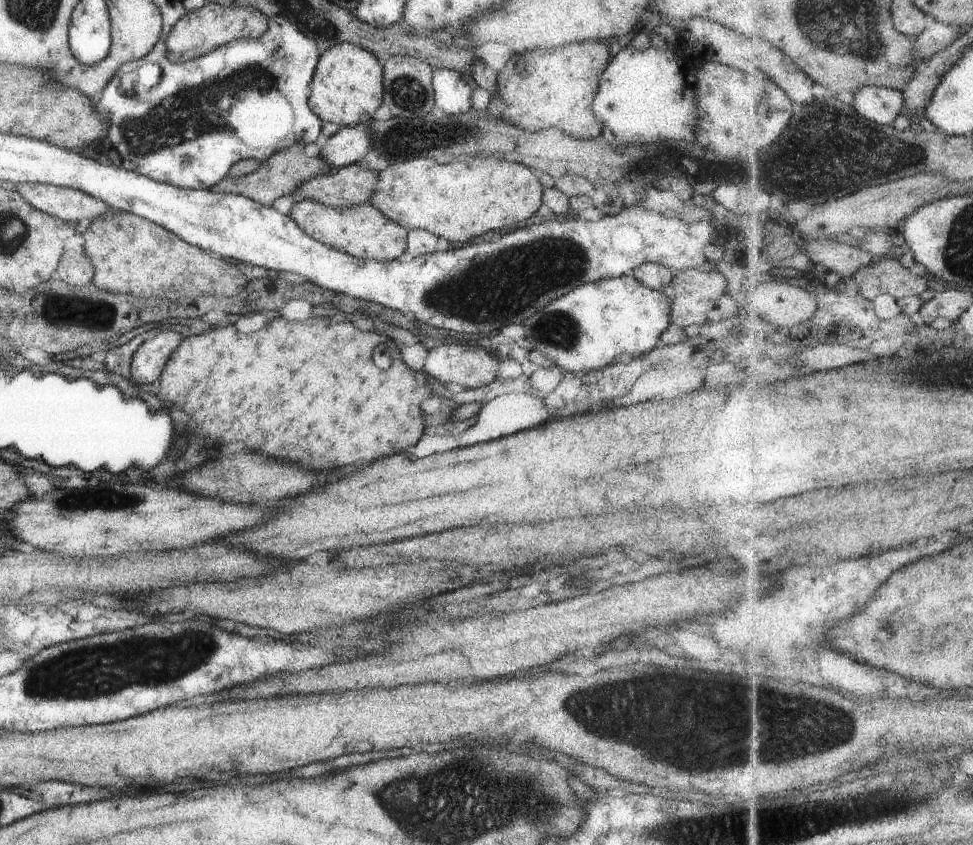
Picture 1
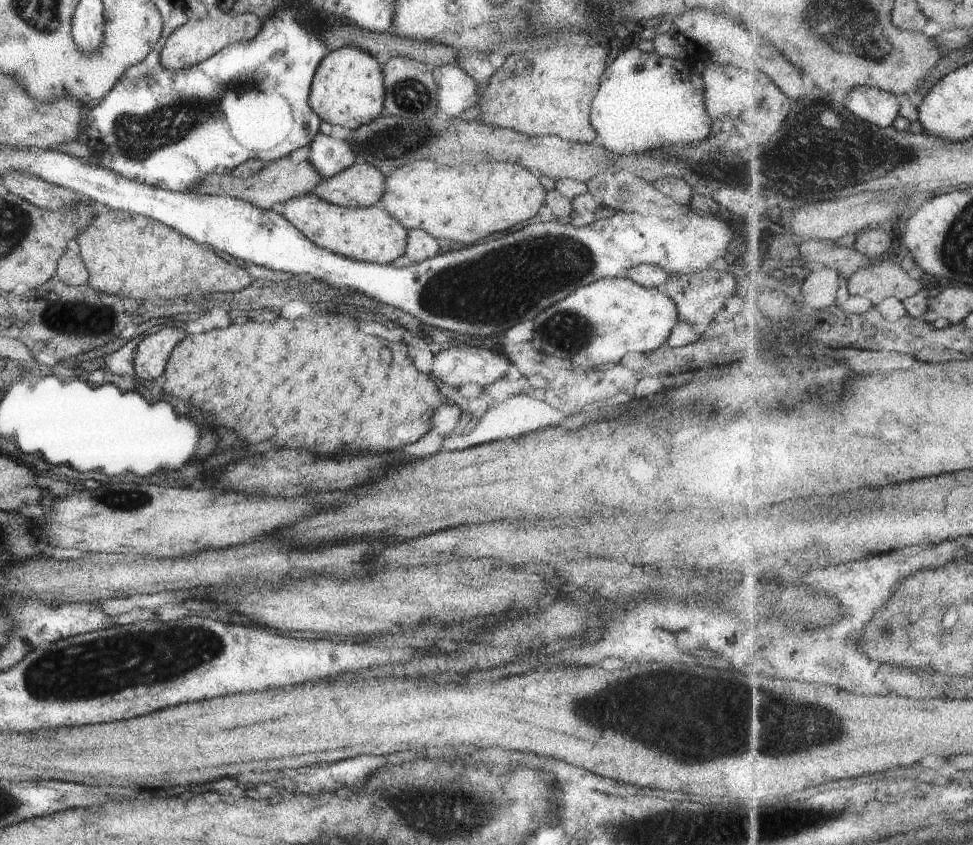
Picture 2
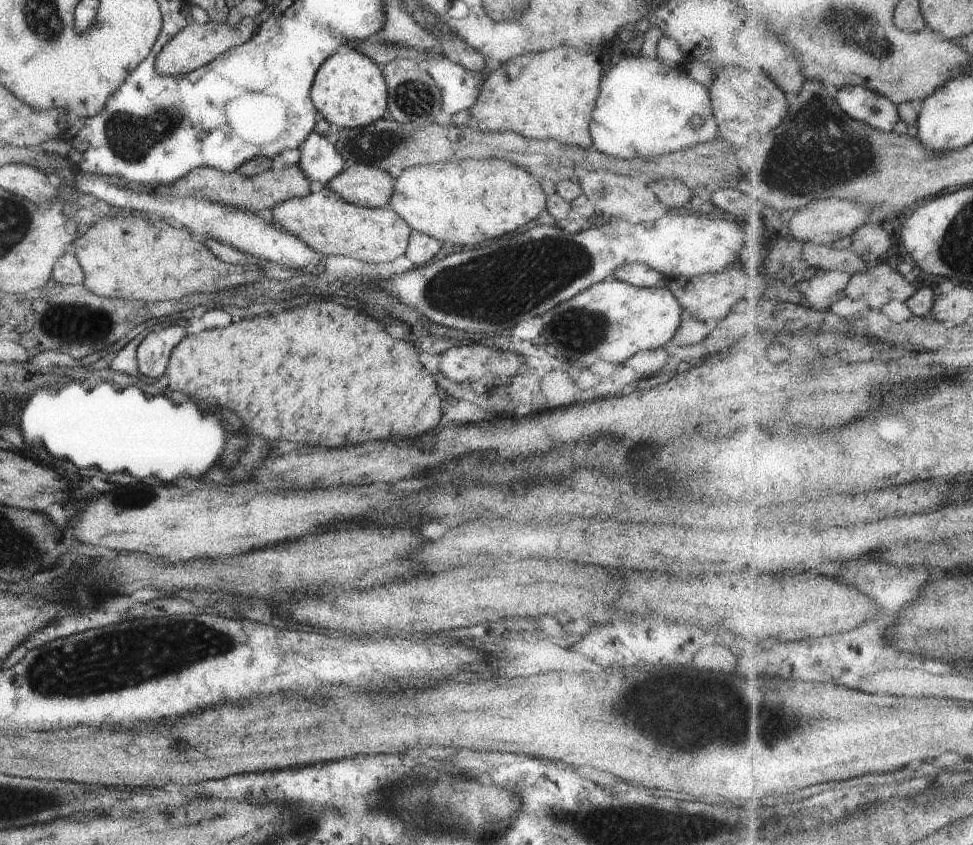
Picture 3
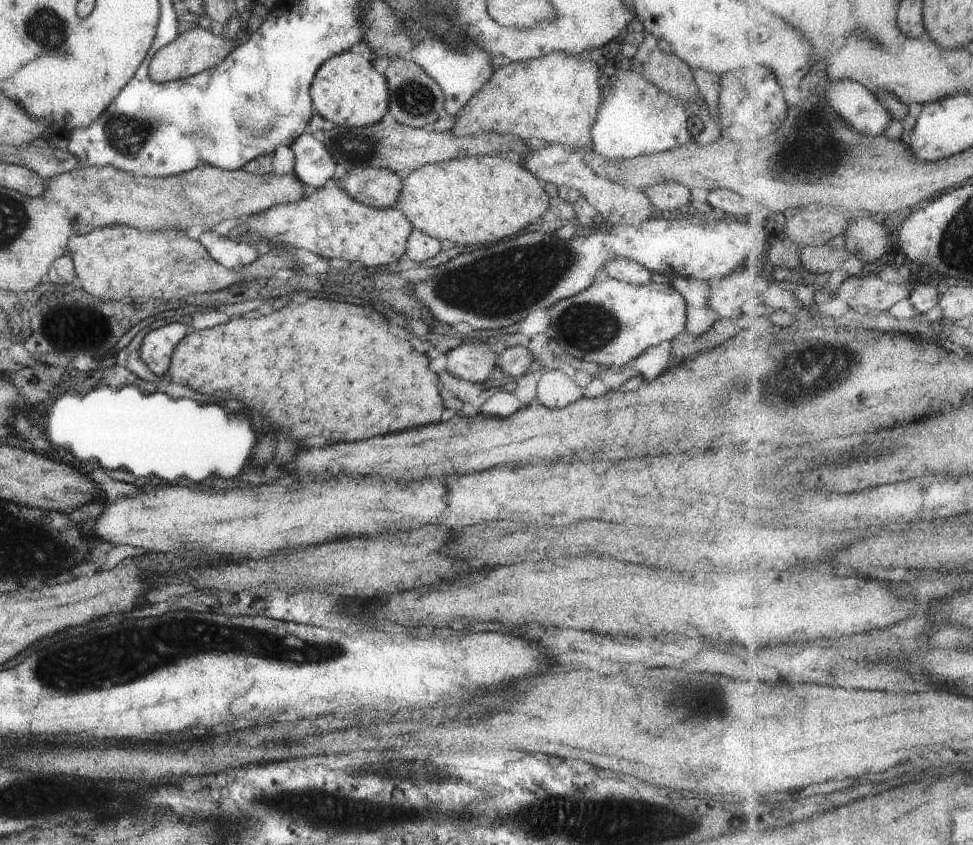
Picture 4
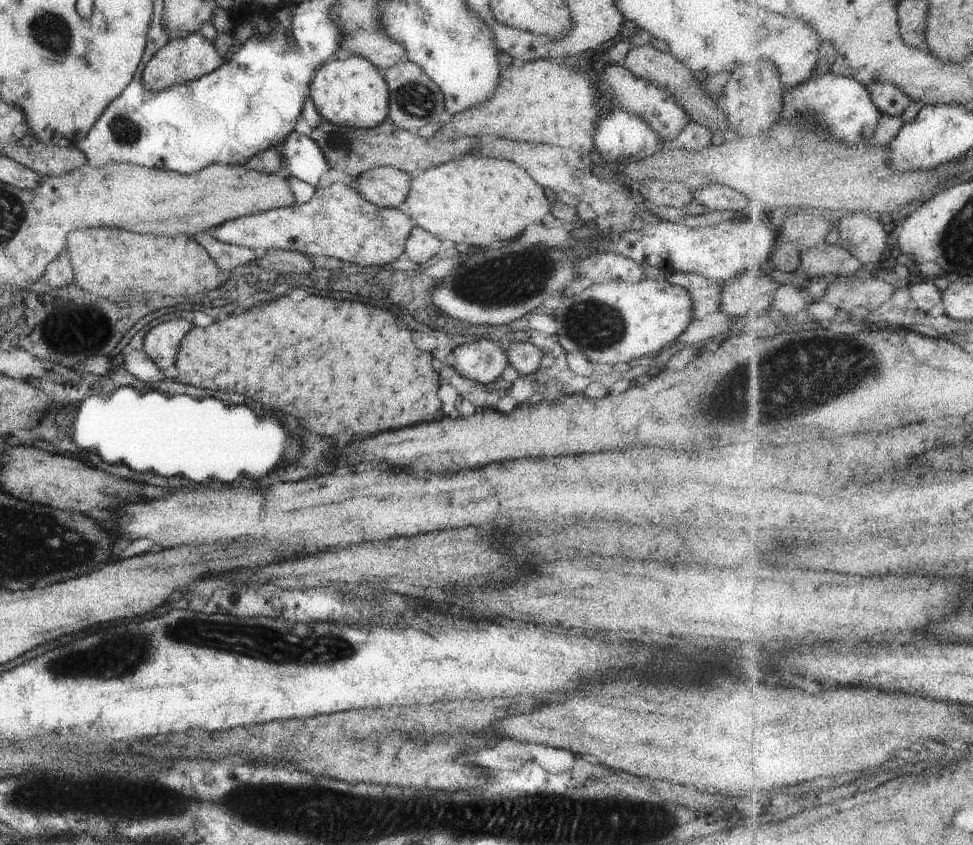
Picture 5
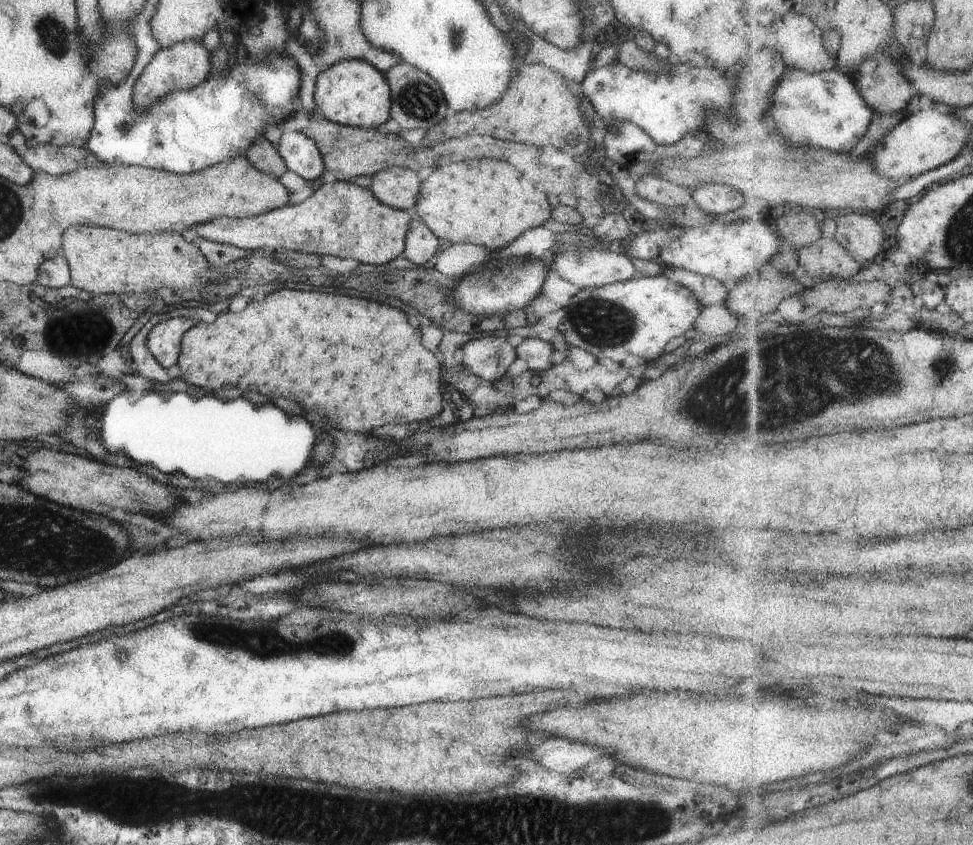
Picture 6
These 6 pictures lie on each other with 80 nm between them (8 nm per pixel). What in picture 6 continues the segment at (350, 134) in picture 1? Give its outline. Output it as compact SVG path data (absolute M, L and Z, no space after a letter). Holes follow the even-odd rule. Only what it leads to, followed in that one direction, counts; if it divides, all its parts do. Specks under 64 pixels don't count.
M302 132L281 134L276 152L286 169L307 182L319 178L326 170L317 146Z

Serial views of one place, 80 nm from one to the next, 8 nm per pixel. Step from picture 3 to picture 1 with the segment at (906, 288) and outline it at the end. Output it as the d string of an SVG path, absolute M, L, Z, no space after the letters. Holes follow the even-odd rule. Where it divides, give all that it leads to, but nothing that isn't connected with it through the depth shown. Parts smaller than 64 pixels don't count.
M882 257L858 270L853 278L857 291L867 300L875 300L881 294L889 293L899 301L903 297L921 296L927 290L928 276L933 276L926 275L915 277L899 259Z

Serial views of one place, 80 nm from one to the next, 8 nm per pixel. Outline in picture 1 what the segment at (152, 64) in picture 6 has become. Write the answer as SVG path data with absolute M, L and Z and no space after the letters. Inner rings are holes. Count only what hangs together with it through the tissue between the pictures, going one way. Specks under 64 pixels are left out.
M205 2L201 8L184 13L173 24L165 39L166 59L172 63L185 62L206 55L230 40L258 37L268 27L267 19L264 14L252 8L239 8L233 3L223 7Z

